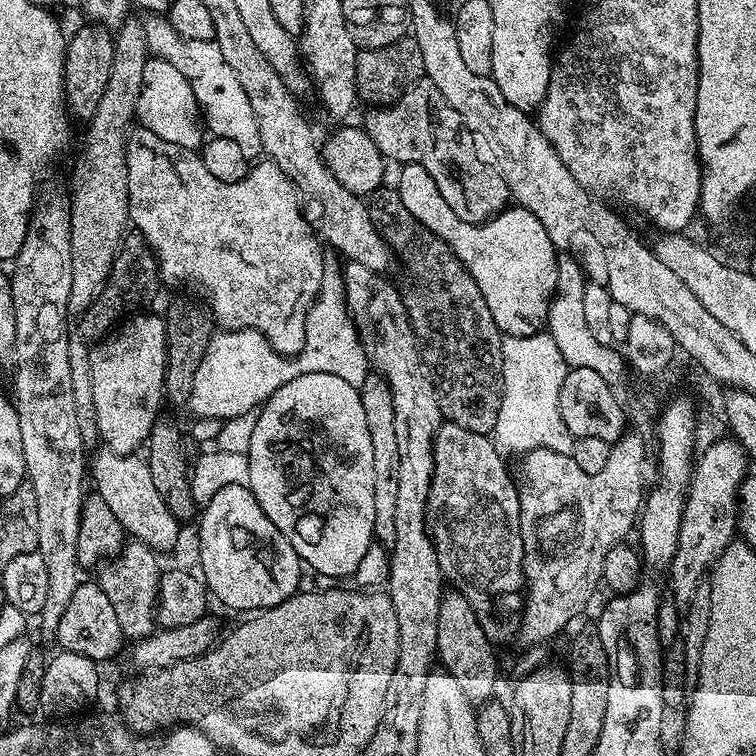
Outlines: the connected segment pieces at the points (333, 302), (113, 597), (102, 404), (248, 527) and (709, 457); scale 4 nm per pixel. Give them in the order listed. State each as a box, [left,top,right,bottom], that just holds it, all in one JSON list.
[[187,271,370,420],[98,539,162,642],[90,314,168,454],[199,484,302,614],[666,438,750,611]]

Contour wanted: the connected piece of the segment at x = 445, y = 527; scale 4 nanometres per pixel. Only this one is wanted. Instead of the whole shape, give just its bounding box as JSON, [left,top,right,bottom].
[428,423,524,642]

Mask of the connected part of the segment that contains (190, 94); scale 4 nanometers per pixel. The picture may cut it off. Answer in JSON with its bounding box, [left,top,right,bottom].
[135,58,206,149]

